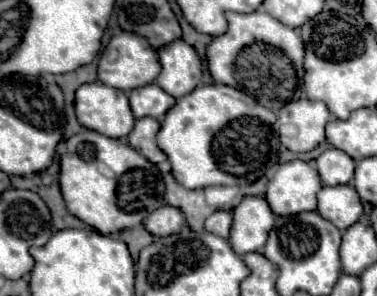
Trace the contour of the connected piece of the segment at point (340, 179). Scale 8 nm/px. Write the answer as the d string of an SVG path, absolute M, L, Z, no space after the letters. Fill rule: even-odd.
M326 149L316 159L316 169L320 173L322 185L346 185L354 177L354 161L340 149Z

